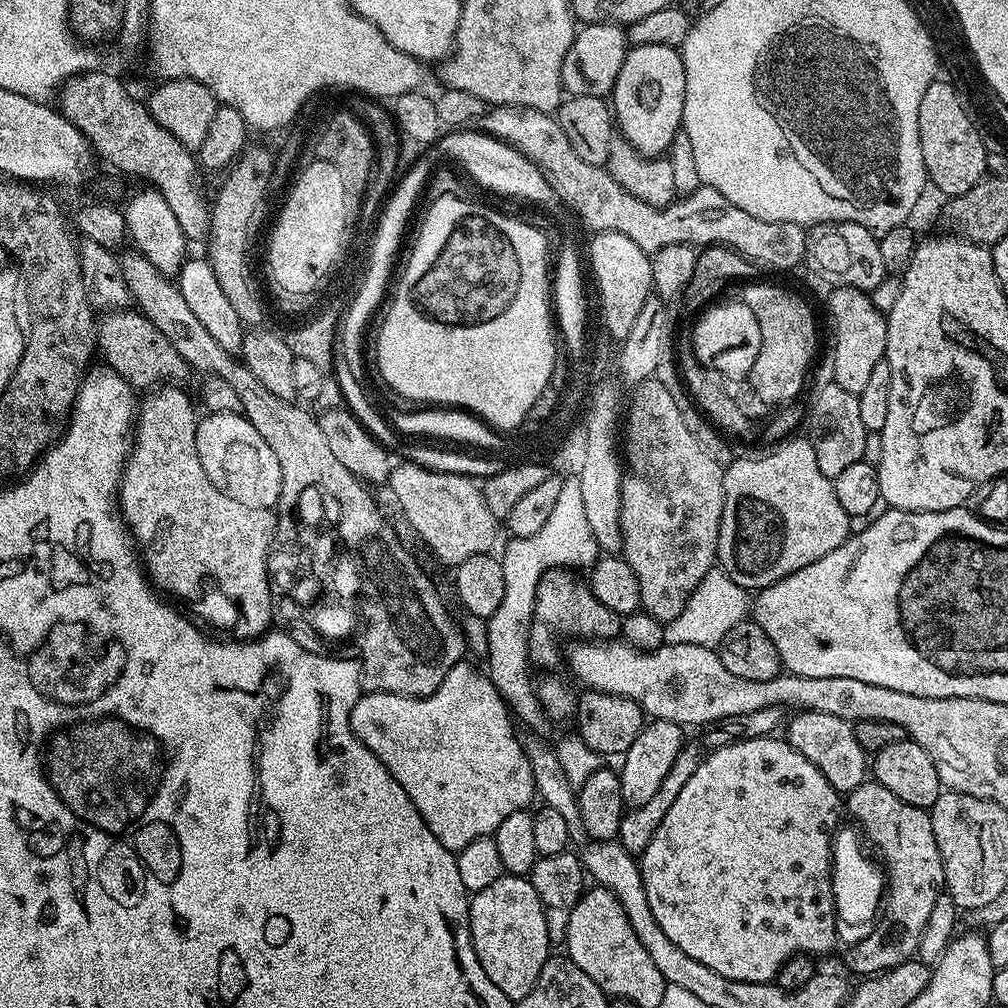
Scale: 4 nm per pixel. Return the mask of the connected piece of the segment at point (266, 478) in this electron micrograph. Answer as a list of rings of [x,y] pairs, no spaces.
[[[211,412],[203,415],[197,421],[195,449],[206,476],[227,497],[256,509],[273,509],[279,503],[282,472],[278,458],[243,413]]]

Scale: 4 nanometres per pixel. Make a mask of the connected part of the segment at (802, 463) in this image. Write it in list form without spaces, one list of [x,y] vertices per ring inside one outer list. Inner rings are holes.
[[[806,438],[786,440],[777,452],[753,460],[736,458],[724,468],[724,505],[716,555],[722,571],[745,590],[781,583],[790,574],[818,562],[818,558],[826,558],[830,550],[838,550],[850,535],[846,510],[842,510],[838,494],[834,494],[830,477],[818,470],[818,458],[814,458],[811,442]]]

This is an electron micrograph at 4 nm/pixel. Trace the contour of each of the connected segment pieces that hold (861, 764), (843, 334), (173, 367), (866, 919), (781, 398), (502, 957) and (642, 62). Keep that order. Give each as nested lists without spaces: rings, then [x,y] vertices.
[[[803,710],[793,716],[796,717],[793,720],[791,717],[786,724],[788,745],[794,750],[798,750],[802,754],[802,758],[814,762],[814,766],[818,766],[818,770],[822,770],[826,782],[830,782],[830,786],[834,786],[836,792],[847,794],[853,792],[858,785],[865,783],[870,764],[862,746],[858,746],[858,738],[854,738],[854,730],[849,721],[834,718],[834,714]]]
[[[833,287],[828,296],[828,312],[832,315],[832,332],[836,341],[832,344],[832,376],[831,379],[842,390],[860,393],[866,386],[874,366],[885,359],[886,334],[888,321],[885,313],[879,311],[872,301],[871,295],[860,288]]]
[[[112,310],[108,316],[100,316],[98,320],[98,331],[96,334],[96,347],[99,355],[104,355],[103,363],[113,368],[124,380],[132,385],[133,389],[140,387],[147,389],[151,380],[159,376],[180,376],[186,372],[186,365],[174,350],[174,346],[162,334],[154,322],[147,319],[139,310]]]
[[[841,827],[833,835],[832,842],[832,896],[835,899],[836,937],[846,946],[862,941],[875,931],[873,920],[879,913],[886,880],[883,869],[864,854],[859,833],[853,828]]]
[[[756,282],[745,283],[738,296],[739,303],[750,306],[754,318],[758,318],[758,330],[762,330],[762,346],[758,346],[750,381],[762,401],[770,406],[788,404],[803,390],[808,367],[816,356],[816,316],[811,306],[790,289],[752,283]]]
[[[501,874],[490,886],[475,893],[468,905],[468,929],[486,978],[513,1002],[526,998],[534,990],[542,966],[550,959],[546,914],[531,879]]]
[[[670,45],[629,47],[622,70],[610,93],[610,107],[619,135],[625,136],[644,156],[660,158],[667,153],[684,118],[686,70],[683,55]]]

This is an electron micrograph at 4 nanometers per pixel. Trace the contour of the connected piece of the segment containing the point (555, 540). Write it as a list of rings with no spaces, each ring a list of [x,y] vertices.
[[[578,478],[562,479],[562,490],[558,494],[558,503],[542,530],[533,536],[517,536],[511,541],[508,556],[511,564],[504,569],[506,594],[502,594],[502,603],[492,616],[487,617],[488,624],[488,666],[487,676],[504,697],[504,701],[517,721],[528,728],[540,732],[550,724],[544,715],[544,707],[534,691],[534,680],[528,677],[524,666],[528,664],[528,633],[533,627],[532,607],[536,601],[538,578],[547,568],[566,568],[569,570],[591,569],[601,555],[594,530],[586,518],[586,505],[582,503],[582,482]]]

